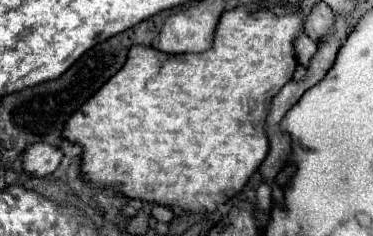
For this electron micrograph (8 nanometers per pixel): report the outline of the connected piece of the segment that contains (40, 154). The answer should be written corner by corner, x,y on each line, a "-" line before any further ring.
33,144
23,152
23,170
35,178
49,176
61,162
63,154
55,146
49,144

